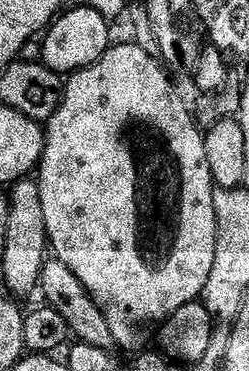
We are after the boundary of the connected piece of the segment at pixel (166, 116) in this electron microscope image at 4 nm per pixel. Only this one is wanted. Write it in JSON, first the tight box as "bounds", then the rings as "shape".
{"bounds":[37,41,217,353],"shape":[[[134,41],[116,42],[107,48],[107,52],[91,67],[77,71],[66,80],[63,101],[57,113],[45,124],[47,144],[43,160],[37,168],[37,182],[41,193],[41,209],[45,209],[45,229],[47,241],[54,258],[59,259],[85,285],[85,289],[93,297],[93,301],[101,309],[105,320],[109,323],[110,332],[115,338],[115,347],[124,347],[127,351],[139,353],[148,346],[147,338],[181,305],[196,302],[202,296],[205,285],[209,281],[209,273],[213,269],[213,261],[217,253],[217,213],[215,212],[215,179],[209,169],[207,156],[207,140],[204,132],[196,123],[192,108],[183,104],[181,96],[175,92],[171,84],[172,76],[165,70],[164,64],[154,59]]]}

